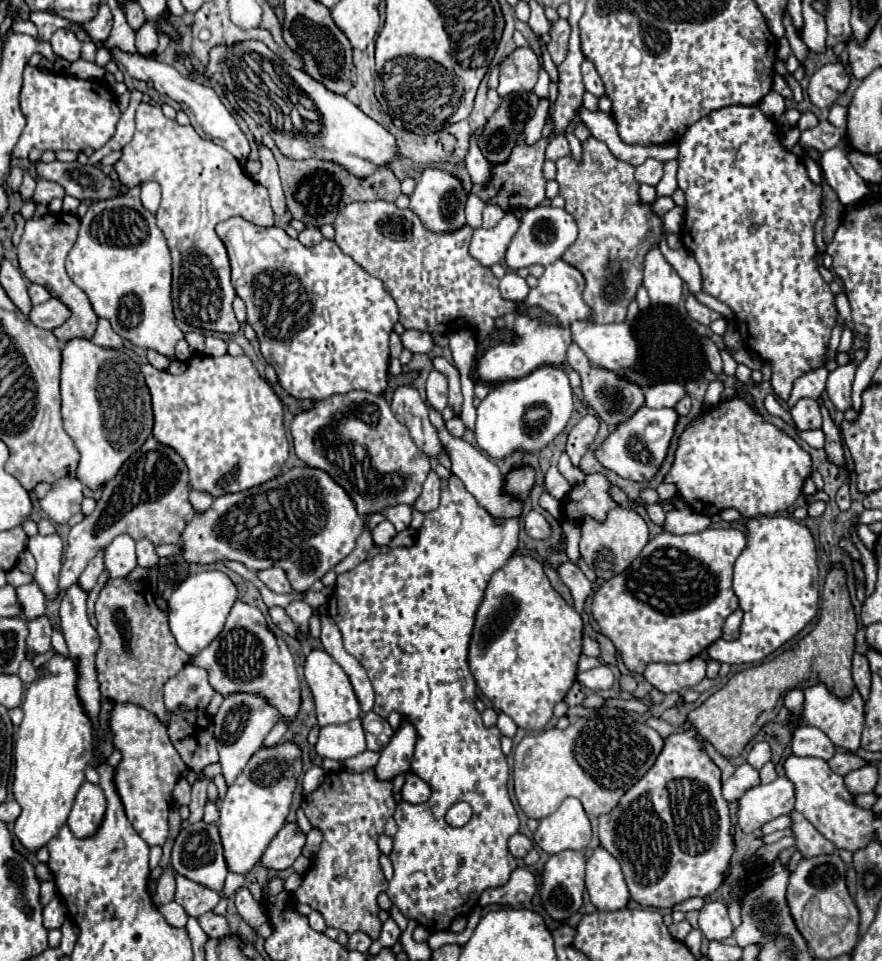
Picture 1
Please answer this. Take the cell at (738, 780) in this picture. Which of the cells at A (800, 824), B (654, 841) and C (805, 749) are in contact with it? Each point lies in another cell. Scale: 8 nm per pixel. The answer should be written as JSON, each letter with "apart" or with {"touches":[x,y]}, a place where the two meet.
{"A":"apart","B":{"touches":[722,793]},"C":"apart"}

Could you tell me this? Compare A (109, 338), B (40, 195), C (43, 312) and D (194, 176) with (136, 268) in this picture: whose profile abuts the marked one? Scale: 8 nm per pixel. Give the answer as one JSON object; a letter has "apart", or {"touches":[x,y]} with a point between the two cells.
{"A":{"touches":[112,327]},"B":"apart","C":"apart","D":{"touches":[171,265]}}

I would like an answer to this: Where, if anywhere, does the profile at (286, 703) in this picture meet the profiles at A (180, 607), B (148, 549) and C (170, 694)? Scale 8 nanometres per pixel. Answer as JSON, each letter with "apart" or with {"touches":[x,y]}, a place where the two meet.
{"A":{"touches":[218,633]},"B":"apart","C":{"touches":[207,673]}}

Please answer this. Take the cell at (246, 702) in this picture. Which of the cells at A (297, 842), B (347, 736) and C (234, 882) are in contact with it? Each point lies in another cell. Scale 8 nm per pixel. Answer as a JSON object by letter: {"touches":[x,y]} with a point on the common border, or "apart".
{"A":"apart","B":"apart","C":"apart"}

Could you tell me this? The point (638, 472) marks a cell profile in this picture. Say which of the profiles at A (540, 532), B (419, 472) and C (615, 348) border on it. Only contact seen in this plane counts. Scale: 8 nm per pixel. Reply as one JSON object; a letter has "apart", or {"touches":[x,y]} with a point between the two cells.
{"A":"apart","B":"apart","C":"apart"}

